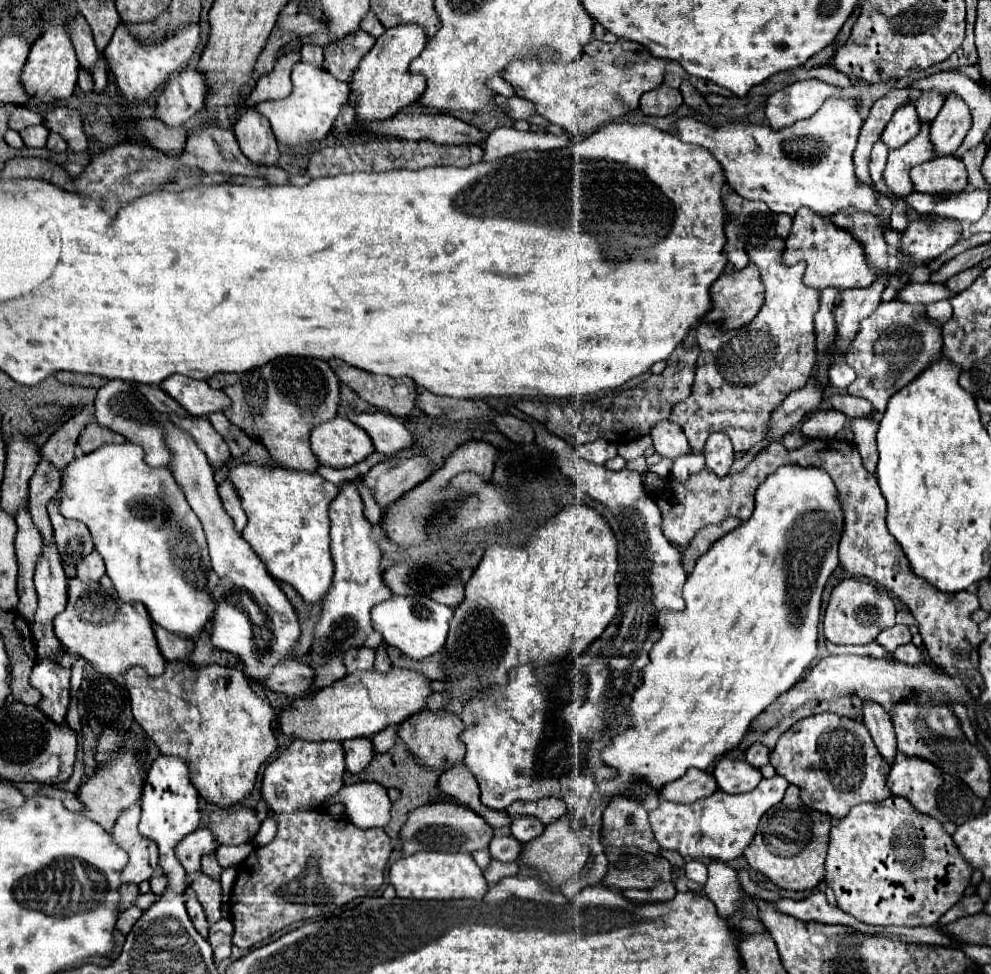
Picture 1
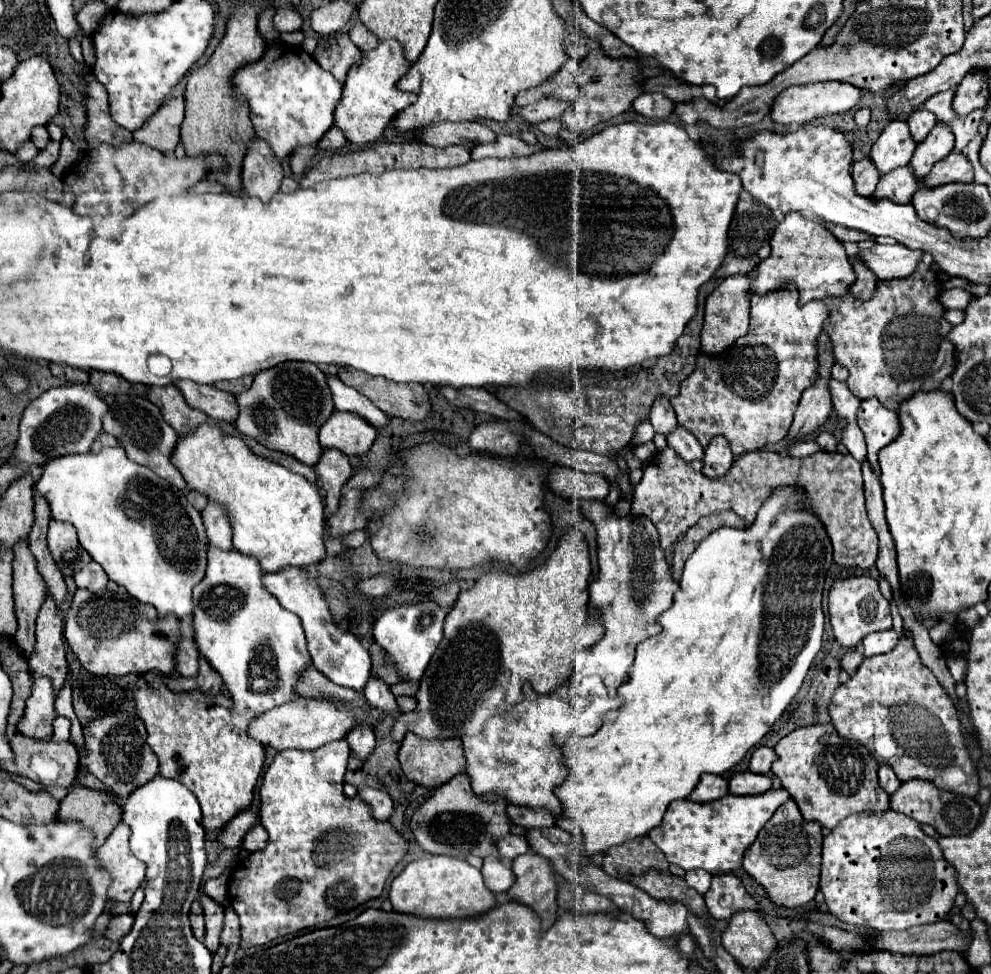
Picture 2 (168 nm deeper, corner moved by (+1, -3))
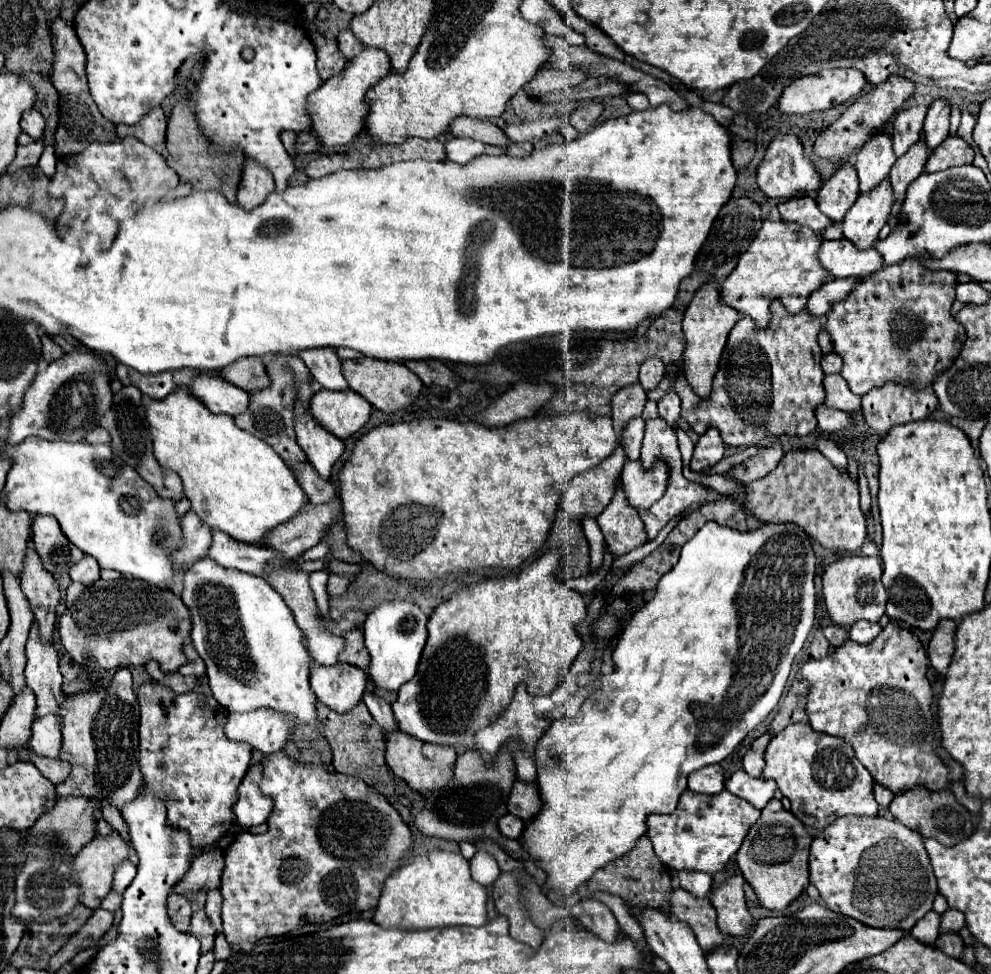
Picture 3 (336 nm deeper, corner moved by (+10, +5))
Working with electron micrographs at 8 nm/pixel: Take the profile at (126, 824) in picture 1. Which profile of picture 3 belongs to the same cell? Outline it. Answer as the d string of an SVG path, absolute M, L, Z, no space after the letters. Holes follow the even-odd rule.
M110 832L108 836L96 836L92 842L88 842L80 854L74 856L74 868L78 870L76 882L82 888L82 896L80 902L90 906L90 908L98 908L100 902L104 900L104 896L112 890L112 882L114 882L114 870L116 864L130 860L130 846L128 842L118 834L118 832Z

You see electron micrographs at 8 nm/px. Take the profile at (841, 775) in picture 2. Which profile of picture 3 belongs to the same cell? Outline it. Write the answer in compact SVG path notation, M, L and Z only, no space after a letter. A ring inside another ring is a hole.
M808 722L790 724L770 740L762 778L774 778L780 792L790 800L792 814L814 830L824 830L846 814L876 816L880 812L872 792L874 780L856 758L854 748L836 736L812 730Z

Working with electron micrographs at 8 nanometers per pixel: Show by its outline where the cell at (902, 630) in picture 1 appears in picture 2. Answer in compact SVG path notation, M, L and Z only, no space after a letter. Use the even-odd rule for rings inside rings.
M883 630L883 632L875 632L875 634L869 634L865 636L865 640L861 642L863 644L863 654L865 656L873 656L873 654L885 654L889 650L895 648L899 636L895 634L895 630Z

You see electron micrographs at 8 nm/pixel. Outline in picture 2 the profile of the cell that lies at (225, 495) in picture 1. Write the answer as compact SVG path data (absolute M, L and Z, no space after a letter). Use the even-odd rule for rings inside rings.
M209 502L205 506L205 510L201 512L203 524L205 524L205 532L207 532L207 540L211 546L217 546L221 550L231 550L231 524L229 518L225 514L225 510L215 504Z

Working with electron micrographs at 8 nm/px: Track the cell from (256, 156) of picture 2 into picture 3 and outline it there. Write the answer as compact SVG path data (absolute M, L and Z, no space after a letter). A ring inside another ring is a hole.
M246 160L242 170L242 180L238 186L238 204L244 210L252 210L262 204L262 200L274 192L274 178L268 168L264 168L256 160Z

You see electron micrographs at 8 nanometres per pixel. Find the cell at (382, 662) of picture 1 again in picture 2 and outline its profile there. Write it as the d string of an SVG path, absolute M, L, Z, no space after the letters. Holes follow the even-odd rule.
M371 676L369 682L367 682L367 686L363 688L363 692L365 692L367 702L369 702L371 706L379 708L381 712L393 714L393 716L399 712L399 706L397 706L397 702L395 702L395 696L391 694L389 686L387 686L383 680Z

